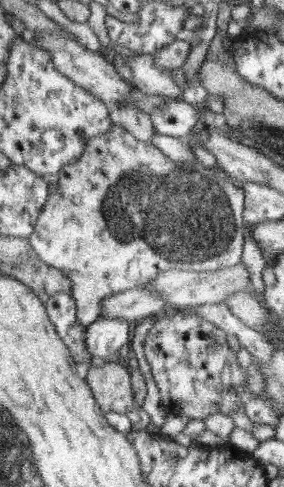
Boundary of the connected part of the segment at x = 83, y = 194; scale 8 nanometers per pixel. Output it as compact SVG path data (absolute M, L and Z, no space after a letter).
M111 123L111 131L108 134L98 135L96 138L87 140L87 147L82 159L78 162L70 163L68 166L59 170L58 188L50 194L40 218L37 220L36 229L28 237L32 248L38 257L45 261L49 266L59 269L63 275L72 281L71 294L77 304L77 319L80 324L90 325L102 315L102 299L116 295L126 289L138 288L152 281L158 273L172 271L172 269L190 269L198 272L218 271L218 268L228 268L242 263L246 259L246 243L250 243L250 229L244 226L244 201L246 201L246 191L243 187L234 186L234 183L224 181L214 174L214 170L206 167L206 163L197 162L174 162L165 153L151 143L138 140L128 133L121 126Z

